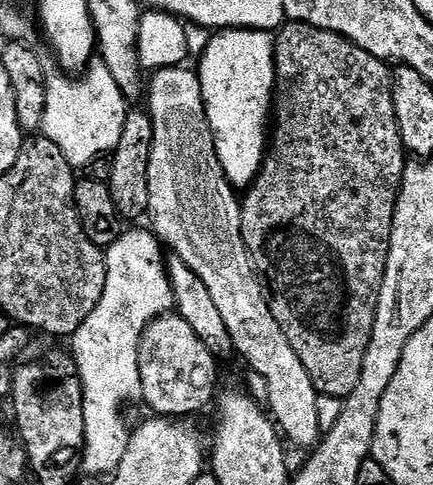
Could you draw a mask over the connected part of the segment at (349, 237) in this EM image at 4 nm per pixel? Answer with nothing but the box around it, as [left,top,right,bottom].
[240,21,407,397]

